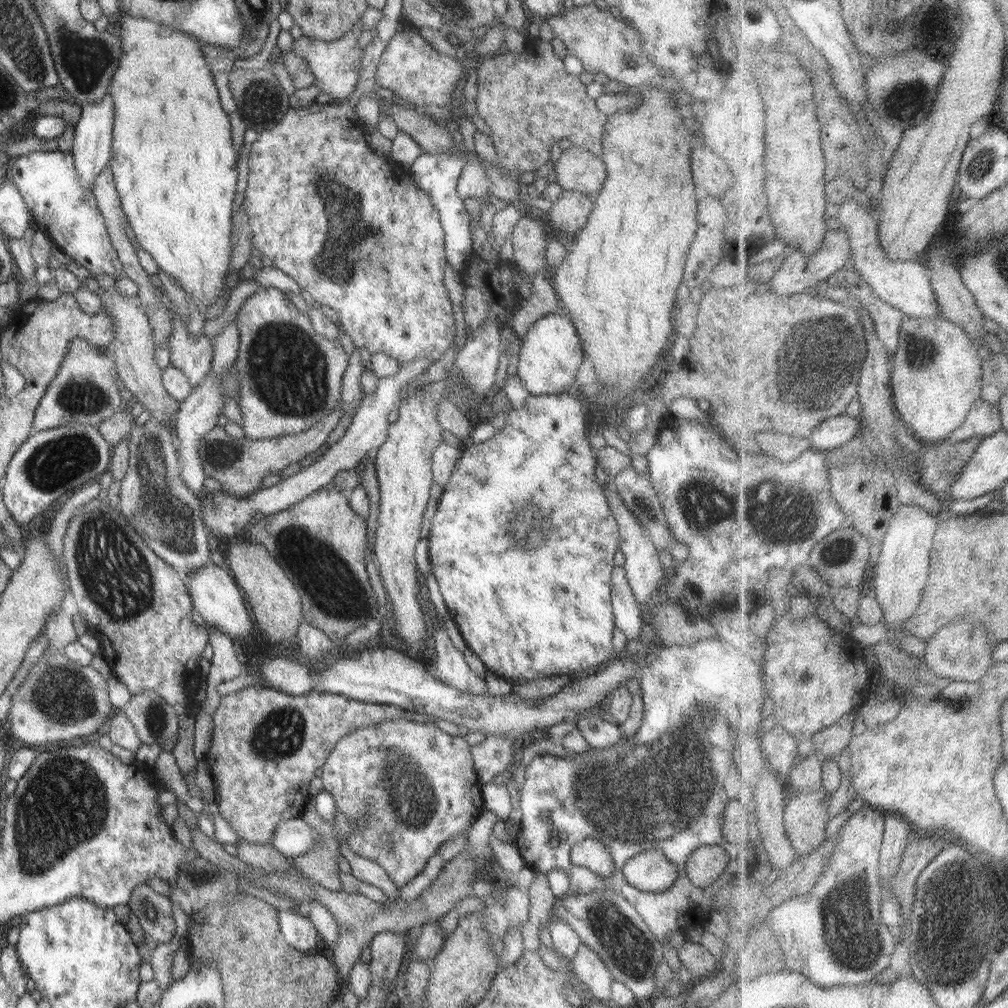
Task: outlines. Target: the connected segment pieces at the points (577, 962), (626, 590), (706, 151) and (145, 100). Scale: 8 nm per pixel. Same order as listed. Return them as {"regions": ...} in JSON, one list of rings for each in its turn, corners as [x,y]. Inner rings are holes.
{"regions":[[[[580,945],[576,957],[568,962],[568,968],[584,983],[590,998],[605,1002],[611,994],[612,974],[591,948]]],[[[620,566],[615,567],[611,578],[611,603],[615,626],[620,628],[632,644],[645,623],[645,612],[630,588],[625,569]]],[[[696,148],[690,156],[690,162],[696,186],[704,188],[708,194],[728,190],[732,184],[732,172],[728,170],[726,162],[710,148]]],[[[126,14],[122,19],[122,29],[120,30],[121,55],[118,69],[112,75],[112,81],[108,86],[108,93],[112,95],[115,104],[115,117],[112,131],[111,157],[108,166],[113,172],[115,187],[121,202],[124,215],[127,217],[127,225],[132,228],[136,235],[136,242],[148,252],[159,266],[159,270],[169,274],[182,287],[182,290],[193,300],[199,312],[204,313],[209,304],[214,304],[215,300],[223,294],[227,294],[225,286],[229,282],[231,270],[231,254],[233,244],[231,234],[233,234],[233,212],[234,196],[236,196],[236,181],[238,180],[237,162],[239,157],[235,151],[232,140],[231,122],[222,108],[219,93],[214,83],[214,77],[210,73],[210,67],[201,51],[202,43],[187,32],[174,30],[165,24],[136,18]]]]}

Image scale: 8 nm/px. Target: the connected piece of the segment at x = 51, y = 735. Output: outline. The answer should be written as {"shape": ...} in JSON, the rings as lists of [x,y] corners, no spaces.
{"shape":[[[63,651],[42,653],[17,690],[10,697],[10,709],[4,715],[12,720],[12,745],[26,747],[44,745],[60,740],[76,740],[105,731],[106,722],[115,708],[108,700],[108,681],[91,665],[80,666],[68,660]]]}

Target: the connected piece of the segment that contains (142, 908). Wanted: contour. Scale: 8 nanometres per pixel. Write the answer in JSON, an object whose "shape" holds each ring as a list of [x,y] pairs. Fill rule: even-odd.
{"shape":[[[146,883],[133,888],[128,902],[144,933],[149,934],[157,944],[168,943],[176,935],[172,905],[169,897],[156,893]]]}

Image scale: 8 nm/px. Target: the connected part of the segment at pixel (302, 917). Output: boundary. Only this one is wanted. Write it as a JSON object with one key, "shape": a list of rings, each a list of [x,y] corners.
{"shape":[[[282,907],[278,914],[278,923],[286,943],[296,950],[307,952],[316,946],[319,935],[306,913],[297,913]]]}

